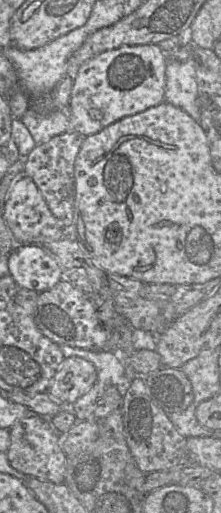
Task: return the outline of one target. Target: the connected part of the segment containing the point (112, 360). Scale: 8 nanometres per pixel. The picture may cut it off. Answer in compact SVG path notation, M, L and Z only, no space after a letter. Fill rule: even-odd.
M59 345L64 358L82 357L91 362L97 371L97 383L125 388L129 384L123 357L114 351L91 351L68 345Z

